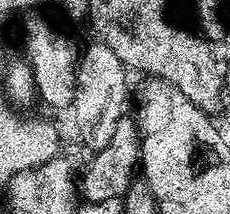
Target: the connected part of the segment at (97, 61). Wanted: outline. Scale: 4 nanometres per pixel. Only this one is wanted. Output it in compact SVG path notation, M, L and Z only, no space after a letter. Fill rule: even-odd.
M105 41L90 43L81 52L75 77L75 99L72 106L74 123L78 126L78 135L90 146L99 151L112 141L113 130L122 115L127 114L126 74L128 68L120 61L113 47Z

